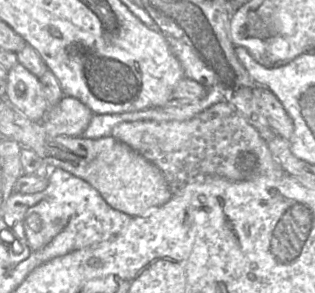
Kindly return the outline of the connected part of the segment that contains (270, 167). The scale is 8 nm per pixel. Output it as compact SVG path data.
M219 102L187 121L133 121L117 124L111 137L128 145L163 173L171 191L180 192L192 183L207 177L221 177L232 181L253 180L261 176L281 177L288 174L272 155L267 142L236 108Z

